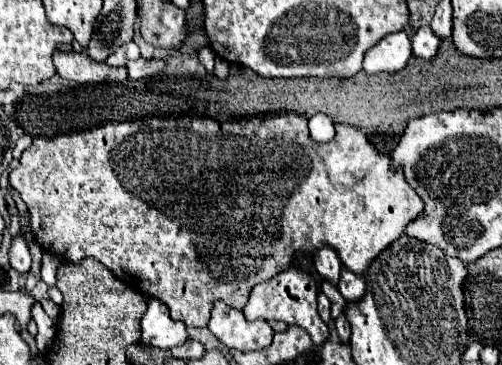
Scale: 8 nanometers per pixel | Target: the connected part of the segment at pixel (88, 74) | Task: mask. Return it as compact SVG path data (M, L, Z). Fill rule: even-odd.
M54 53L56 73L64 81L76 83L100 83L100 81L124 81L128 77L126 67L110 67L106 63L98 63L84 53Z

